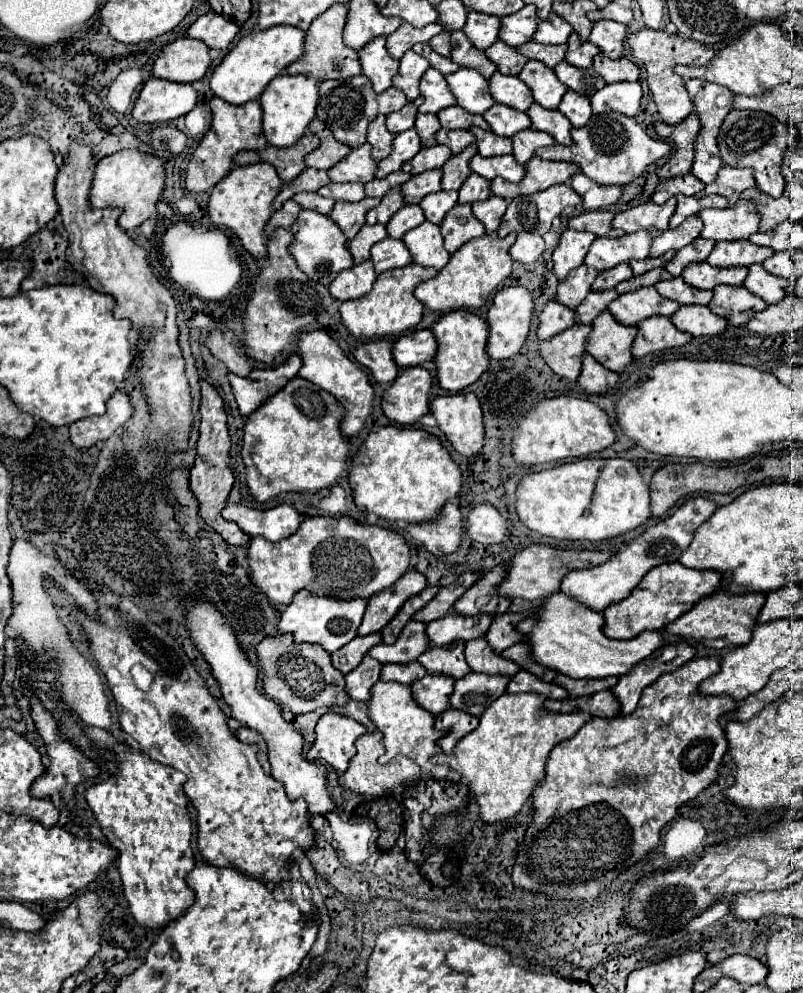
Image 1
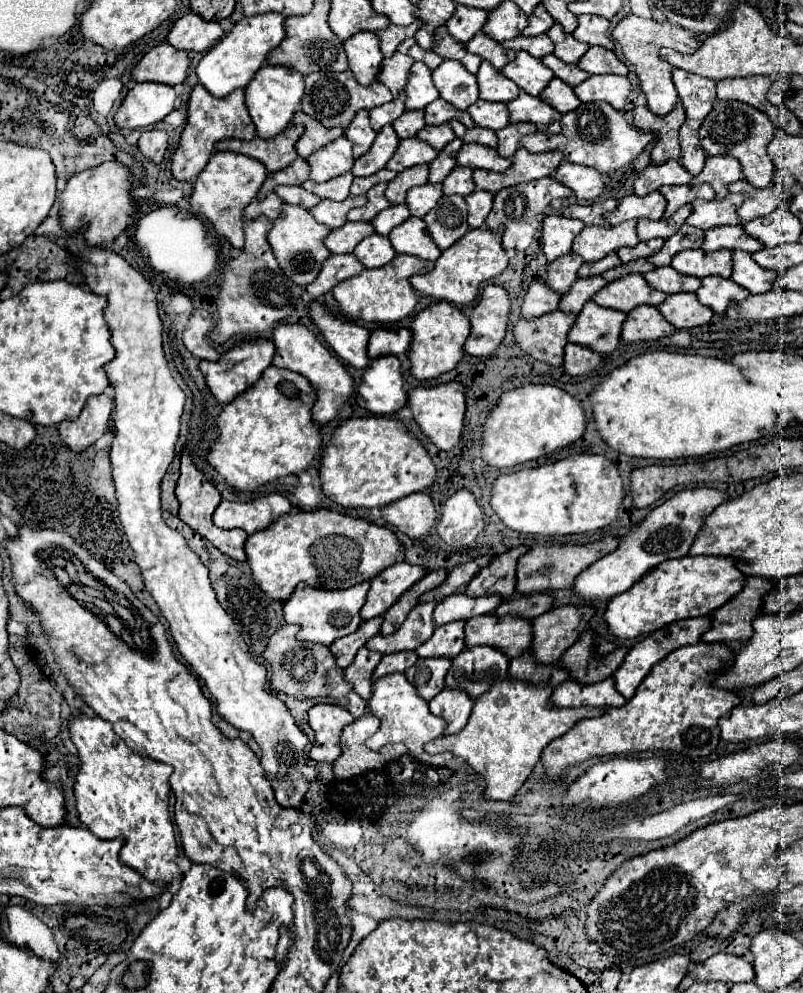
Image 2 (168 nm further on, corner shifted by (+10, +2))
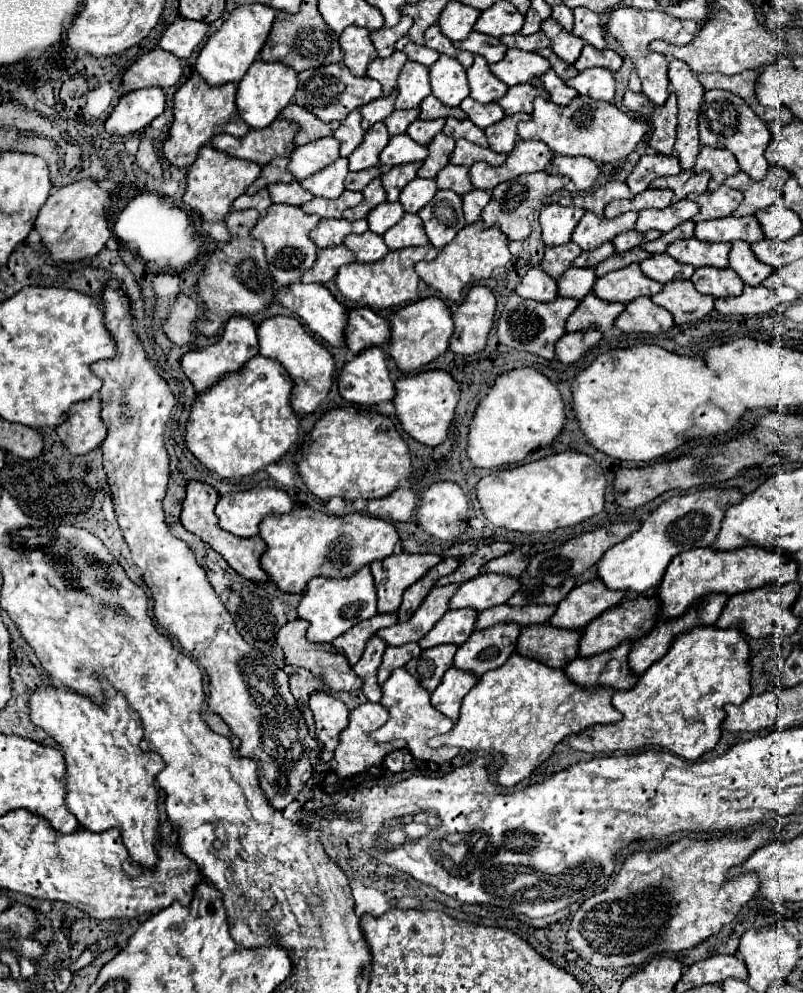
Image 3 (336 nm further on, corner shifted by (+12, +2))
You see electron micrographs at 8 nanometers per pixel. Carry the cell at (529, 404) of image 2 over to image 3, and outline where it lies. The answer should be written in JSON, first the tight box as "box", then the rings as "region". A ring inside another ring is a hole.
{"box":[468,367,566,467],"region":[[[522,367],[500,375],[478,405],[468,433],[468,457],[474,467],[502,467],[520,463],[534,449],[548,447],[566,425],[564,399],[546,375]]]}

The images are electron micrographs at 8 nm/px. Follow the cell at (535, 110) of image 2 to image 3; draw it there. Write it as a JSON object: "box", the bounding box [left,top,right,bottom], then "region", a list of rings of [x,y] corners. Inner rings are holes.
{"box":[498,83,550,115],"region":[[[526,83],[526,85],[510,87],[508,93],[506,93],[502,99],[498,99],[498,105],[504,109],[506,115],[514,115],[514,113],[532,113],[532,103],[534,103],[536,97],[550,99],[544,89]]]}

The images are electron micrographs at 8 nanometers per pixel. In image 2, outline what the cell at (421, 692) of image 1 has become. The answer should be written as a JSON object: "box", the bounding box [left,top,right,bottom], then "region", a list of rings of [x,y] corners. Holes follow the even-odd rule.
{"box":[406,657,450,701],"region":[[[434,657],[434,659],[418,659],[414,667],[406,671],[406,679],[418,691],[418,695],[426,701],[434,699],[444,689],[444,677],[450,669],[450,659]]]}

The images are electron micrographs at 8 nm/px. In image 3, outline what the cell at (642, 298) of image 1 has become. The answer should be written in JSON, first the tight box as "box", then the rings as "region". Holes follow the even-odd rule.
{"box":[594,263,662,303],"region":[[[632,263],[624,269],[612,271],[604,277],[598,277],[594,283],[596,297],[604,301],[618,301],[618,303],[630,303],[636,297],[654,297],[662,291],[662,285],[658,281],[648,279],[638,263]]]}

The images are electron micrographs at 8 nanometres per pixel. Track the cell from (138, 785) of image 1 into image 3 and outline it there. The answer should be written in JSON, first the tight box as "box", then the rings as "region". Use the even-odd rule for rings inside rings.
{"box":[28,683,164,869],"region":[[[108,683],[102,685],[106,695],[106,705],[100,707],[88,697],[82,697],[70,689],[60,689],[54,685],[46,685],[32,693],[28,705],[32,709],[32,723],[46,729],[52,739],[58,741],[60,749],[64,751],[66,759],[66,805],[76,815],[78,823],[90,831],[108,831],[120,829],[122,841],[134,861],[140,865],[154,869],[158,863],[158,827],[160,827],[160,813],[158,813],[158,787],[156,777],[160,769],[164,769],[164,759],[160,759],[154,751],[142,751],[142,725],[140,717],[128,707],[126,699],[116,693]]]}

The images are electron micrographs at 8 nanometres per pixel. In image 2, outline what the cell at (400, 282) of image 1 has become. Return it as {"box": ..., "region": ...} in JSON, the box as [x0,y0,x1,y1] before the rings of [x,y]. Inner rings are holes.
{"box":[332,255,430,323],"region":[[[396,255],[388,265],[380,269],[364,269],[352,279],[346,279],[338,283],[332,293],[336,301],[340,303],[340,309],[350,319],[364,319],[374,323],[396,323],[404,317],[408,317],[416,307],[416,291],[410,285],[410,277],[418,273],[430,271],[430,263],[424,259],[418,259],[414,255]]]}

